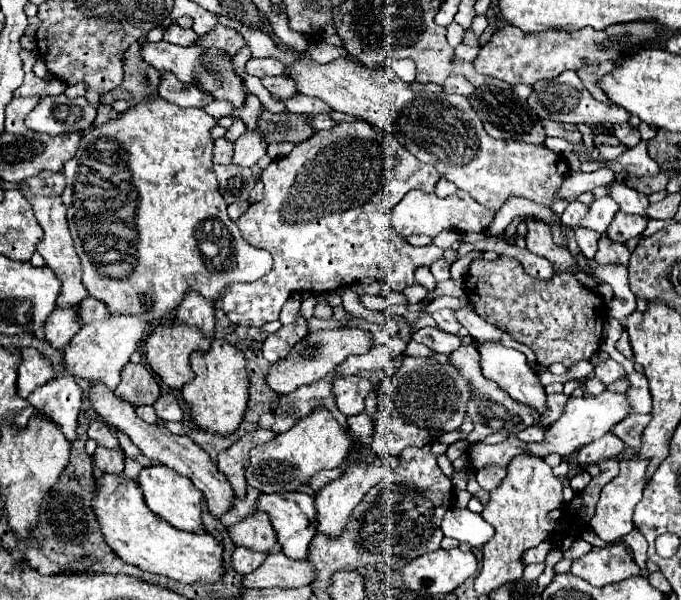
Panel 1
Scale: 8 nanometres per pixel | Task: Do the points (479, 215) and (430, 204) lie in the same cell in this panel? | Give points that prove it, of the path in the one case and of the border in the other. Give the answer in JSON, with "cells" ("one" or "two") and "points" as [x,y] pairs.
{"cells":"one","points":[[454,205]]}

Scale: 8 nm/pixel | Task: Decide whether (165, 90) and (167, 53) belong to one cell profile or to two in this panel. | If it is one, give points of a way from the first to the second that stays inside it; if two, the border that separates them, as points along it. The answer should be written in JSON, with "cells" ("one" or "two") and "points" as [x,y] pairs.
{"cells":"two","points":[[160,73],[173,73],[177,78],[179,78],[181,82],[197,85],[201,90],[203,90],[204,93],[210,94],[215,100]]}

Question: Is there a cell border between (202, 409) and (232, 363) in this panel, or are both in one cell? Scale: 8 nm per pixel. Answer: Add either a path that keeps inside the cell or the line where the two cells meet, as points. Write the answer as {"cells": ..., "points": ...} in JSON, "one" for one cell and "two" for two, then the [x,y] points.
{"cells":"one","points":[[199,398]]}

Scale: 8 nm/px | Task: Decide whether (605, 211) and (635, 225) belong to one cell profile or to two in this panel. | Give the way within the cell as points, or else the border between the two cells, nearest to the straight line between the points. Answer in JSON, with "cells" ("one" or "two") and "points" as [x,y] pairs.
{"cells":"two","points":[[606,233],[607,228],[611,225],[611,222],[615,219],[615,216],[620,211]]}

